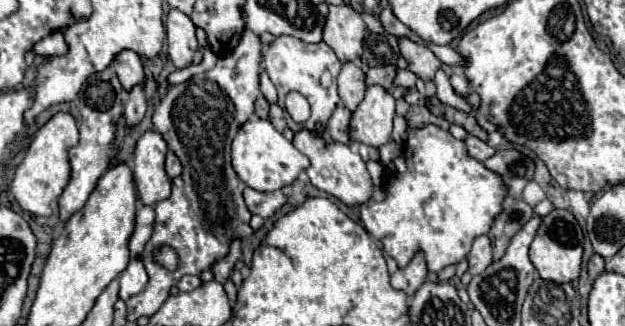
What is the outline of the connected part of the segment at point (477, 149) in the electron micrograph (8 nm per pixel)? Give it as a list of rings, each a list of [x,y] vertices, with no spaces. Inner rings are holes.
[[[468,135],[468,139],[466,139],[466,147],[468,147],[468,153],[470,153],[474,159],[478,159],[478,161],[486,161],[490,155],[496,153],[496,149],[488,147],[484,141],[480,141],[480,139],[476,139],[476,137],[470,137],[470,135]]]

